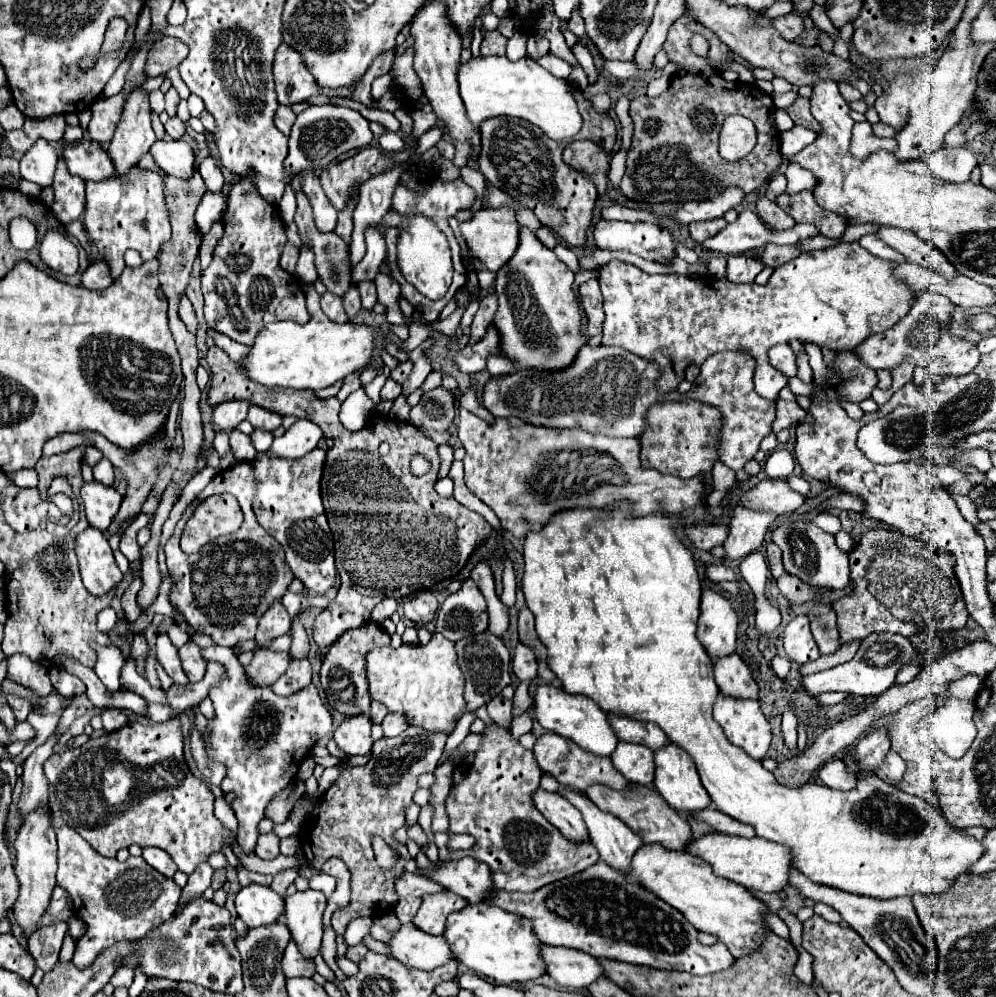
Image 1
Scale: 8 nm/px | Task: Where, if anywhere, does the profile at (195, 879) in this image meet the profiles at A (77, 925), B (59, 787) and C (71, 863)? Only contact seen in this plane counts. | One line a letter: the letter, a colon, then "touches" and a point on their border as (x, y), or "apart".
A: apart
B: touches (197, 866)
C: touches (180, 896)

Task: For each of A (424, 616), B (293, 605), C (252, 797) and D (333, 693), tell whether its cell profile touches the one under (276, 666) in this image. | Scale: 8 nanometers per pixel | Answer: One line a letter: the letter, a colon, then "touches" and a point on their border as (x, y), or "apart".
A: apart
B: apart
C: touches (252, 682)
D: apart

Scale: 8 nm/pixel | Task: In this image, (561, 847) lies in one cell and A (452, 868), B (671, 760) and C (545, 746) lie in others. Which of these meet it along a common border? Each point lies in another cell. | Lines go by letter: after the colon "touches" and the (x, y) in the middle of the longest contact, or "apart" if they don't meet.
A: touches (475, 859)
B: apart
C: touches (536, 761)

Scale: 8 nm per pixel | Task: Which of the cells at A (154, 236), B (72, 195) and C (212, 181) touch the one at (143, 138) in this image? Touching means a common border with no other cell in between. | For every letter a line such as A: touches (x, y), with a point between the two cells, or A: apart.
A: touches (126, 173)
B: apart
C: apart

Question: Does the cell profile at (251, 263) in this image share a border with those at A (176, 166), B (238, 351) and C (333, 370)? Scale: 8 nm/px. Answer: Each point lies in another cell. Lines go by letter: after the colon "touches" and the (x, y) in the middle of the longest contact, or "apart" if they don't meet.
A: apart
B: touches (229, 337)
C: touches (287, 319)

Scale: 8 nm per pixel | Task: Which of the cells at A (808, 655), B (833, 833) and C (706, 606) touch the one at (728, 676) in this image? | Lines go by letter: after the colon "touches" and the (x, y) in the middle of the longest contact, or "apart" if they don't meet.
A: apart
B: touches (715, 680)
C: touches (725, 655)

